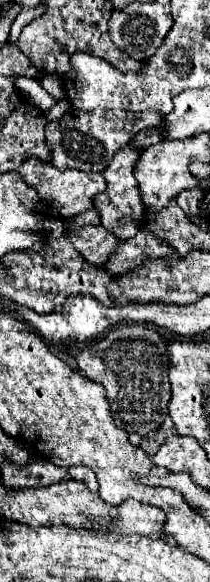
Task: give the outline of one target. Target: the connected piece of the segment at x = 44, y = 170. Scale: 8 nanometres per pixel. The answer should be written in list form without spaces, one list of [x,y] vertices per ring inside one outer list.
[[[26,159],[26,163],[20,167],[22,179],[32,185],[46,209],[46,213],[50,217],[60,217],[60,219],[68,219],[74,215],[80,215],[88,209],[94,209],[94,197],[102,191],[106,191],[106,181],[100,173],[82,173],[82,171],[60,171],[56,167],[52,167],[50,163],[44,161],[36,161],[36,159]]]

